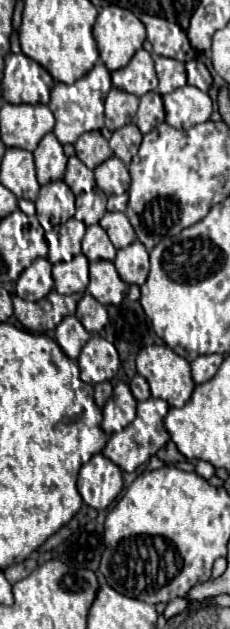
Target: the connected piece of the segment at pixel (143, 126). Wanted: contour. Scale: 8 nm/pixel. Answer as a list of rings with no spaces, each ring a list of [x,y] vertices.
[[[155,91],[145,93],[141,97],[141,103],[139,103],[139,109],[137,109],[133,123],[141,129],[141,133],[149,133],[155,125],[159,125],[163,121],[165,121],[165,111],[163,111],[161,95]]]

